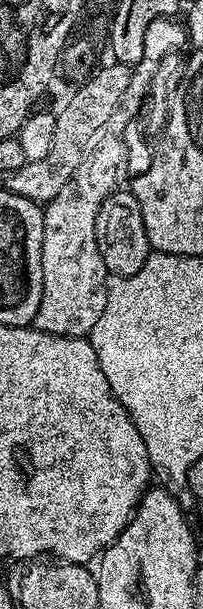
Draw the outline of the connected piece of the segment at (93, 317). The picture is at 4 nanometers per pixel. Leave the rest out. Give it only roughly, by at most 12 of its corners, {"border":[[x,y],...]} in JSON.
{"border":[[177,16],[148,23],[124,99],[76,175],[45,202],[33,328],[86,337],[108,274],[100,203],[126,169],[157,65],[185,50]]}

